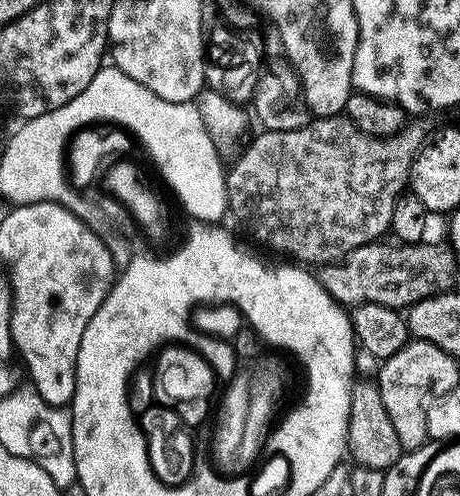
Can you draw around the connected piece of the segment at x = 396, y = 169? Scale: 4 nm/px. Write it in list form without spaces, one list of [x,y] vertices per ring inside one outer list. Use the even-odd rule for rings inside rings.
[[[344,115],[336,117],[319,117],[310,120],[309,124],[299,127],[295,131],[275,131],[265,129],[261,134],[246,147],[241,153],[241,158],[232,166],[228,166],[225,175],[225,186],[229,196],[228,212],[234,213],[247,228],[253,232],[253,237],[261,245],[266,245],[269,249],[274,249],[277,253],[286,253],[286,258],[292,259],[297,263],[304,263],[309,267],[320,267],[328,265],[334,261],[340,261],[351,251],[355,251],[364,245],[371,245],[382,240],[384,233],[390,232],[391,211],[395,211],[395,203],[406,192],[409,183],[409,172],[413,166],[413,160],[417,158],[417,152],[421,149],[423,132],[413,123],[406,124],[405,128],[394,137],[372,137],[355,127],[355,123]]]

